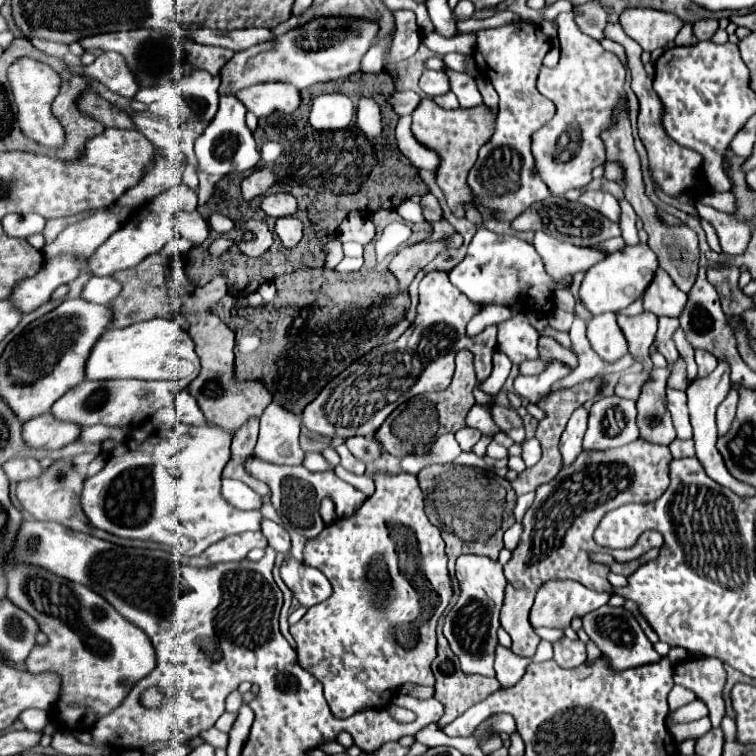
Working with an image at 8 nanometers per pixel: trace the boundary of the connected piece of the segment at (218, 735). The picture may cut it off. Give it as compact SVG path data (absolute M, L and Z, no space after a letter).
M211 727L211 729L203 731L199 737L201 737L205 743L213 745L215 749L225 749L225 747L227 747L227 743L229 743L229 735L227 735L227 733L223 733L223 731L219 731L219 729L215 729L215 727Z

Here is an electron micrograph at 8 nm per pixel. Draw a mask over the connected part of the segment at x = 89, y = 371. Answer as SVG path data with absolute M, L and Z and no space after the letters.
M151 319L129 325L125 329L107 329L93 345L87 363L85 379L141 379L165 381L173 379L187 387L199 373L199 359L193 351L193 341L187 331L173 319Z

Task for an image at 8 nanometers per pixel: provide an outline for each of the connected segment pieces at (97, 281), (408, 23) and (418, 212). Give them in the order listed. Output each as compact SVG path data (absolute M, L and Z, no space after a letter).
M91 275L91 279L87 281L81 297L87 299L89 303L95 303L95 305L107 305L119 295L119 291L121 291L121 285L113 277Z
M410 10L394 11L393 16L396 32L391 44L391 57L409 57L415 53L421 42L416 16Z
M409 199L401 203L396 208L396 211L404 220L411 223L418 223L425 220L421 207Z

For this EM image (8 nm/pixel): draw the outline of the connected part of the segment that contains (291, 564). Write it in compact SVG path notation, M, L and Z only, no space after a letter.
M289 555L283 561L281 577L287 583L287 587L293 591L295 599L299 599L299 603L305 607L323 603L331 595L331 585L319 569L303 565L291 559Z

